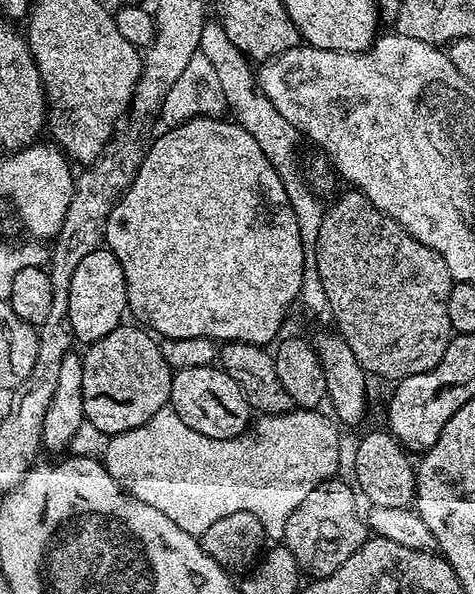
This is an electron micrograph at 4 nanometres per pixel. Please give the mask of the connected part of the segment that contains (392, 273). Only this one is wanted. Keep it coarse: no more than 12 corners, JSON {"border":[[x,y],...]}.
{"border":[[348,192],[319,279],[366,374],[423,375],[454,336],[431,247]]}

